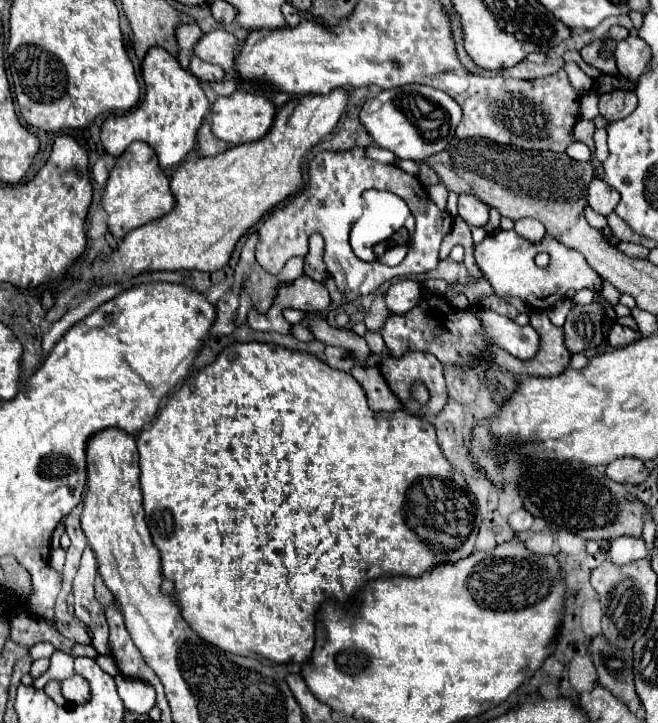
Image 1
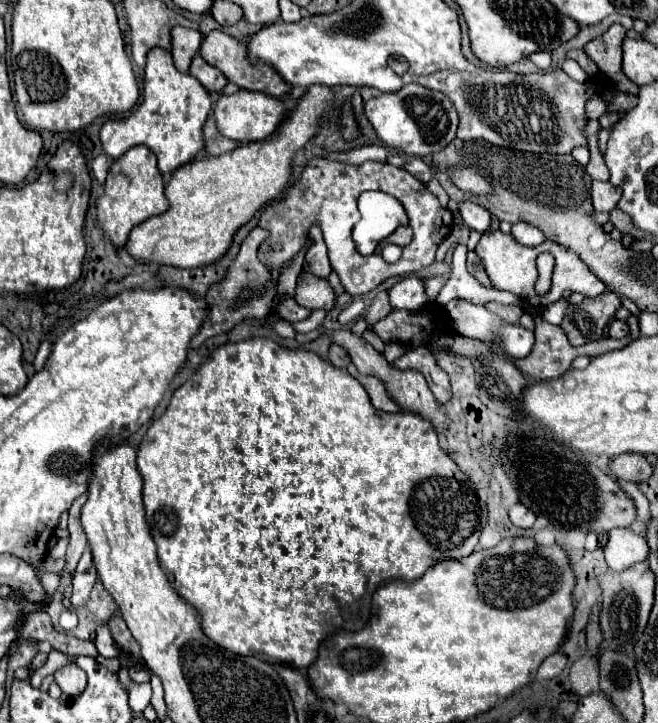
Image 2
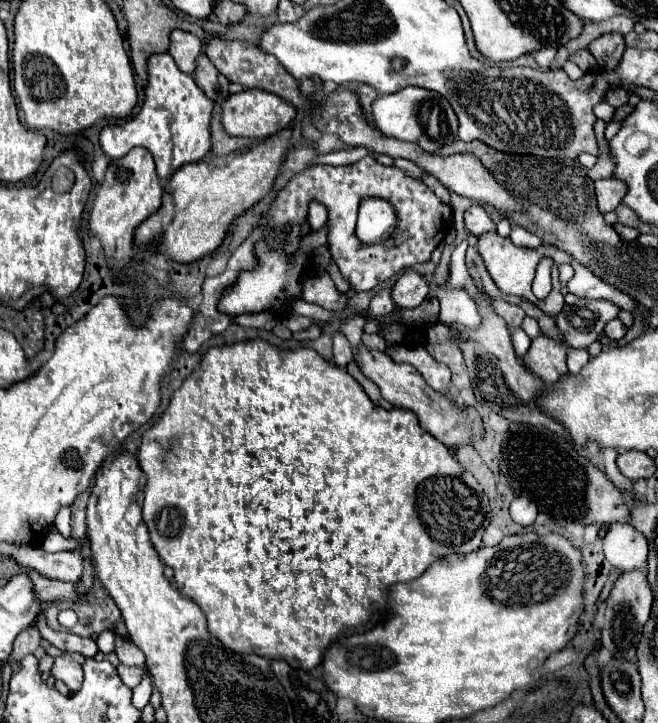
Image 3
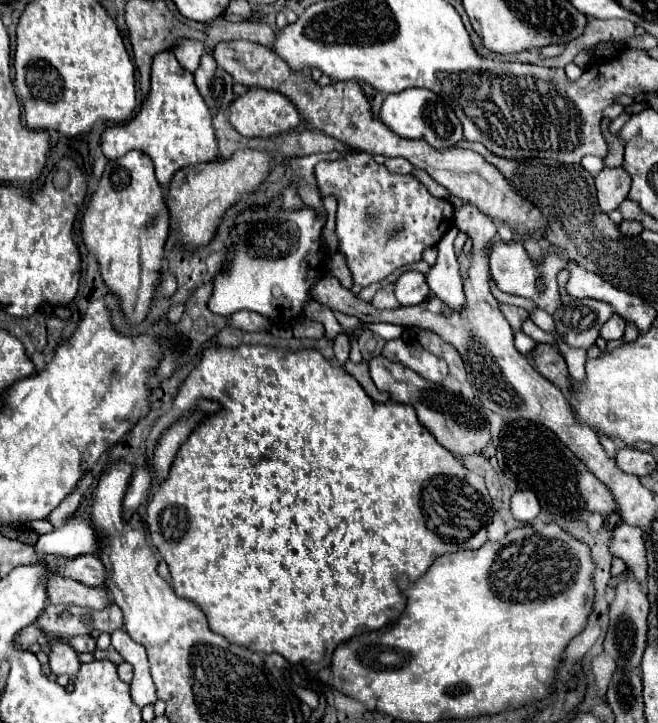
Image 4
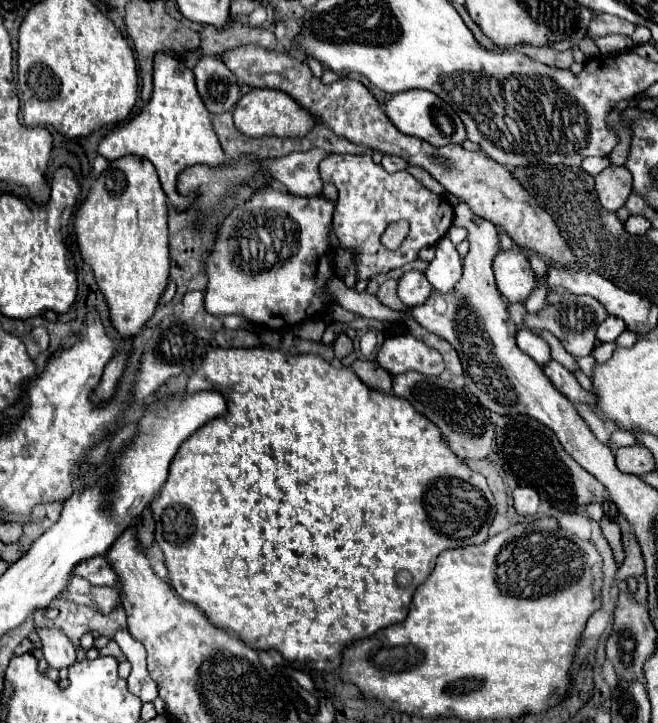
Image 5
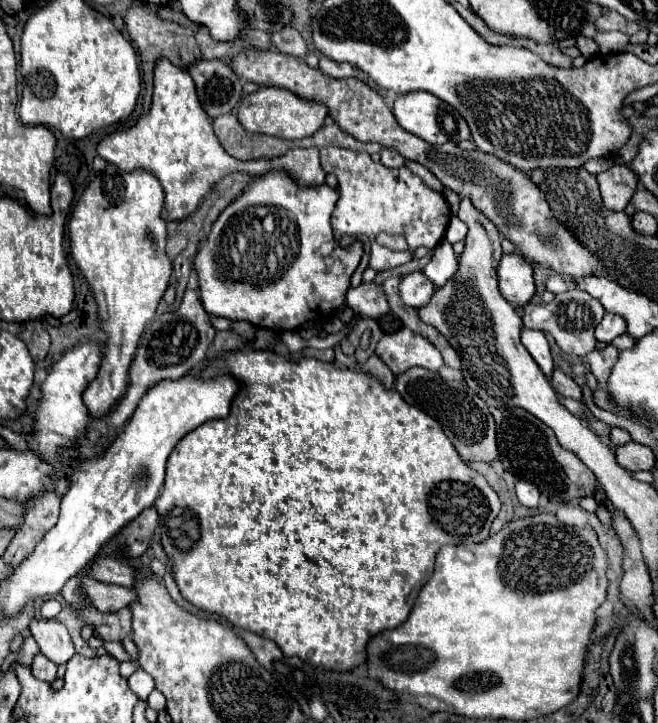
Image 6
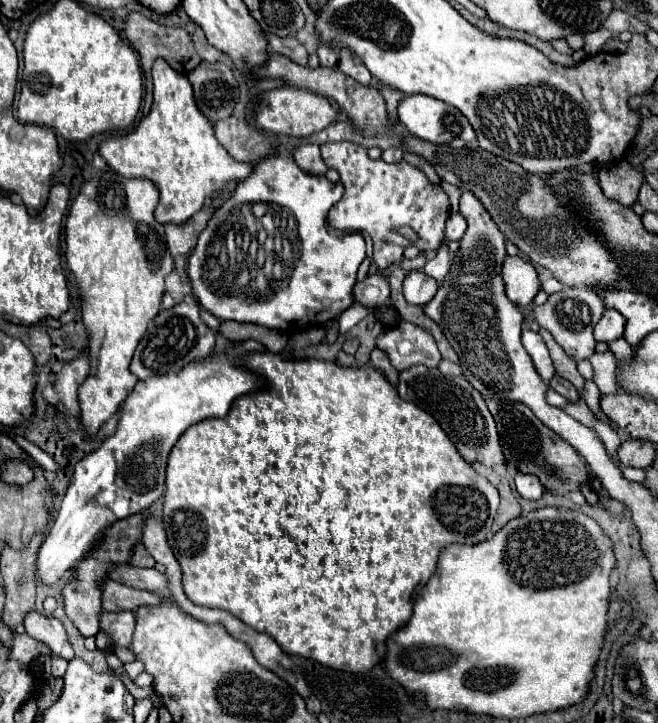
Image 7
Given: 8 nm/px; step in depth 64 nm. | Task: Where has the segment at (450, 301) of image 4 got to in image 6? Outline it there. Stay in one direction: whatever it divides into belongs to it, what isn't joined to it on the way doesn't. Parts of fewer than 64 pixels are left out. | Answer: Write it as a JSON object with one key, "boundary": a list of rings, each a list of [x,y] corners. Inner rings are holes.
{"boundary":[[[442,240],[442,244],[438,244],[432,252],[430,262],[426,264],[426,268],[422,270],[432,282],[434,286],[444,286],[450,278],[456,276],[458,272],[458,256],[452,250],[452,244],[448,240]]]}

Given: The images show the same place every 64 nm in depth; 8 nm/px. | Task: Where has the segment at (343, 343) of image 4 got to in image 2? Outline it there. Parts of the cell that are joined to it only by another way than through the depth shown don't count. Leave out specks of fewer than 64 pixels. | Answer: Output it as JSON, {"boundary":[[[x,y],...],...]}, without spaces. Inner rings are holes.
{"boundary":[[[332,344],[332,346],[330,346],[328,360],[330,360],[336,368],[342,368],[342,370],[346,370],[348,364],[350,364],[350,356],[348,356],[348,354],[344,352],[344,348],[340,348],[338,344]]]}

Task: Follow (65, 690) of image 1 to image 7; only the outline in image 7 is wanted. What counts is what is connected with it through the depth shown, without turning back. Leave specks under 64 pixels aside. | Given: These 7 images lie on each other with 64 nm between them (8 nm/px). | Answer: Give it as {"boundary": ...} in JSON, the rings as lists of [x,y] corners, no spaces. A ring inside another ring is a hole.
{"boundary":[[[30,612],[24,620],[24,628],[26,628],[26,634],[30,634],[34,640],[48,646],[52,656],[58,656],[64,660],[74,658],[74,650],[68,640],[68,634],[66,634],[62,622],[56,620],[54,616]]]}

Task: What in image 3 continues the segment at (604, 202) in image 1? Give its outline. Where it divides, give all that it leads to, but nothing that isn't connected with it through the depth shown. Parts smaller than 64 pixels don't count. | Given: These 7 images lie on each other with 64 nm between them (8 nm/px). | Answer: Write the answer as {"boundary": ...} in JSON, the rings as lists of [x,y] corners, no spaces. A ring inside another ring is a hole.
{"boundary":[[[608,178],[608,180],[596,180],[596,202],[598,202],[598,210],[604,212],[612,212],[624,198],[626,194],[626,184],[616,180],[616,178]]]}

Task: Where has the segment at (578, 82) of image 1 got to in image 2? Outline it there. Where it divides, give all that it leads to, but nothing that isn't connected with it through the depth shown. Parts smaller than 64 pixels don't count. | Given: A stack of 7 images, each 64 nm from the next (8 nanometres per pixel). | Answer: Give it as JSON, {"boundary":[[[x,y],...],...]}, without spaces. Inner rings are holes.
{"boundary":[[[566,60],[566,62],[562,64],[562,70],[564,70],[572,80],[576,80],[576,82],[582,82],[582,84],[590,82],[588,74],[586,74],[586,72],[582,72],[582,70],[580,70],[580,66],[578,66],[574,60]]]}

